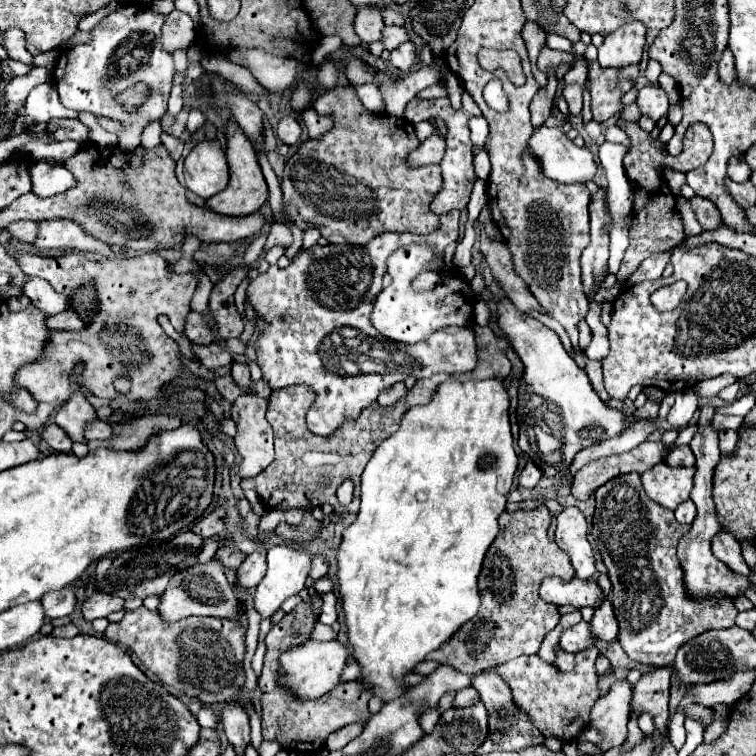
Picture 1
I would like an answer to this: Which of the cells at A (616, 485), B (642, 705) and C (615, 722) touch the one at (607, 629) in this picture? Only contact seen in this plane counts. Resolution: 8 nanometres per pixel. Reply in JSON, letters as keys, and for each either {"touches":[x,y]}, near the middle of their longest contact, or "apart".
{"A":{"touches":[613,613]},"B":"apart","C":"apart"}

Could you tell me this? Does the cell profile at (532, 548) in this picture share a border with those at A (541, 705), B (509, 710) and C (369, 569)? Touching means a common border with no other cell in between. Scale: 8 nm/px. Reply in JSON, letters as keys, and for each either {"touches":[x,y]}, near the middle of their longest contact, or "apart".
{"A":{"touches":[504,662]},"B":{"touches":[481,670]},"C":{"touches":[477,586]}}

